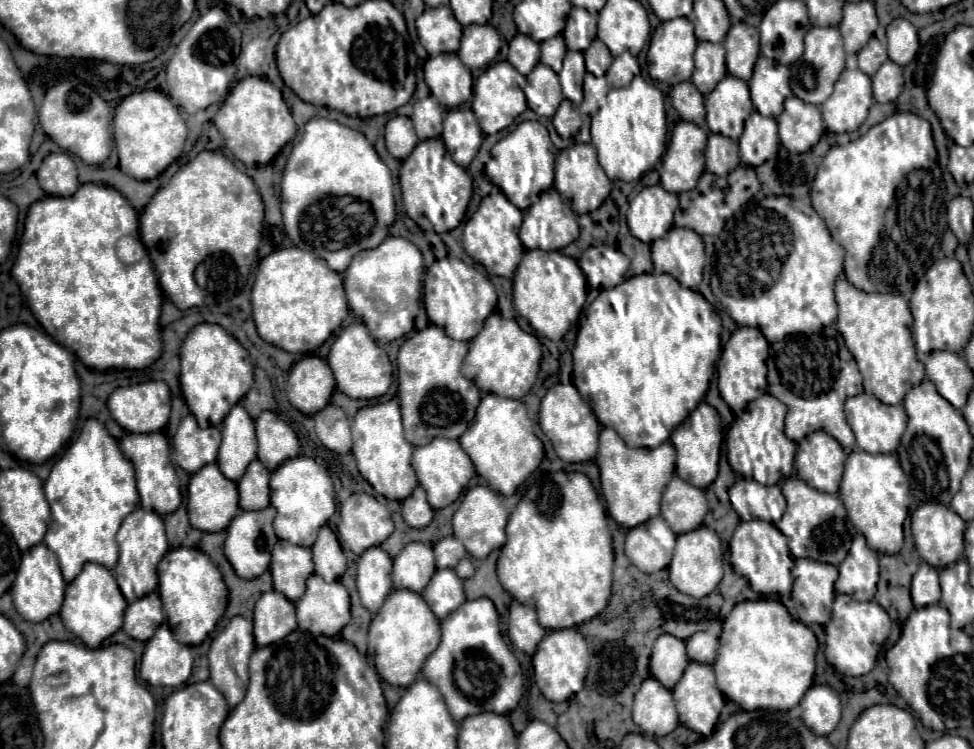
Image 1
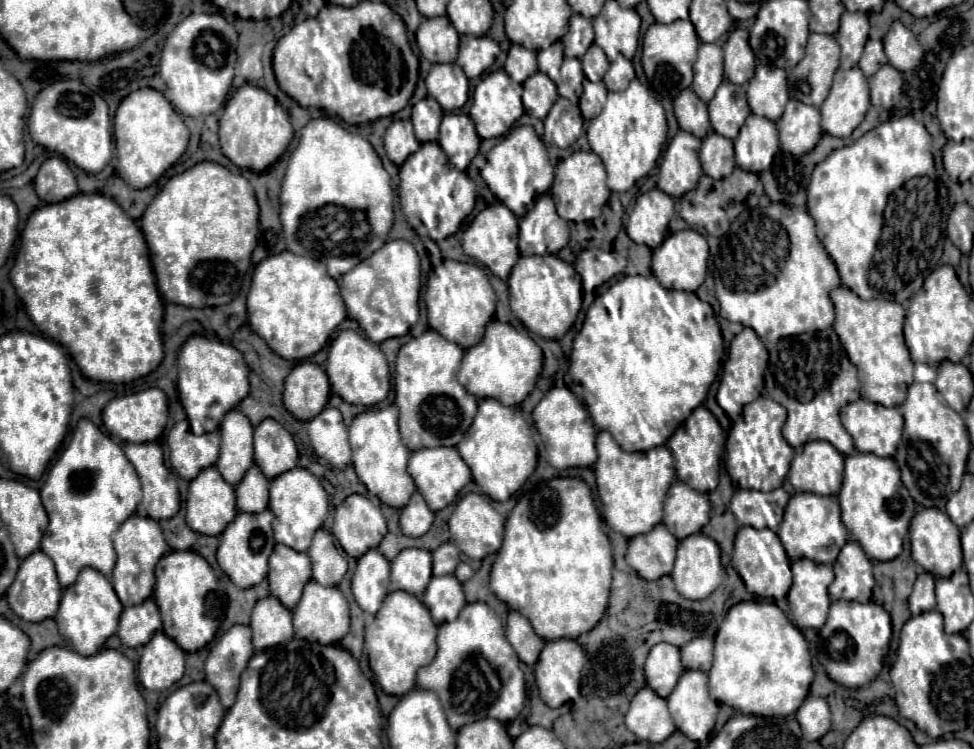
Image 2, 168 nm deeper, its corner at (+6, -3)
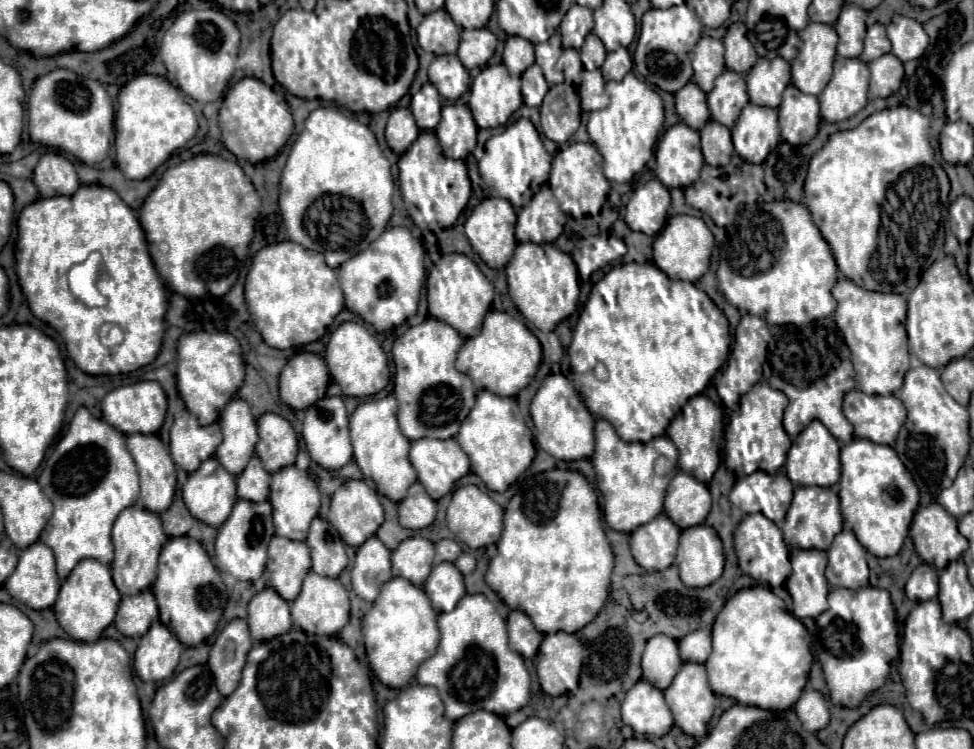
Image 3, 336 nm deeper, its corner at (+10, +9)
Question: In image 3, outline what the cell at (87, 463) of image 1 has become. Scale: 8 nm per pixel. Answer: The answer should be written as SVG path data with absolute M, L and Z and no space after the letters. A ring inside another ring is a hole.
M80 406L70 422L68 434L54 446L42 466L38 484L54 504L54 512L40 540L54 550L60 580L84 558L94 558L102 564L110 564L114 558L110 540L112 524L138 498L138 472L124 440L126 436L120 430L114 430L114 426L94 418Z

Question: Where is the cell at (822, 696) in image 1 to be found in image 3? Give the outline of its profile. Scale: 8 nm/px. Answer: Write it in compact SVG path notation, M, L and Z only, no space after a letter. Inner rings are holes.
M806 688L802 692L802 696L798 698L798 702L794 704L794 710L798 714L798 720L802 722L804 730L810 730L810 732L818 732L822 728L828 726L828 720L830 720L830 712L828 712L828 706L826 706L826 700L824 696L814 690L814 688Z

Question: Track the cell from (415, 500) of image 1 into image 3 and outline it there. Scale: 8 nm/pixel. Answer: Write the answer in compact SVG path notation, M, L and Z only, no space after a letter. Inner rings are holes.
M414 482L408 490L408 496L398 504L398 516L404 528L426 528L436 518L436 502L426 494L420 482Z

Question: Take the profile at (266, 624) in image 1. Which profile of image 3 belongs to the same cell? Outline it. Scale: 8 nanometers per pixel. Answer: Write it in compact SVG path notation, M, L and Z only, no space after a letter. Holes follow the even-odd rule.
M274 588L260 590L248 604L248 626L254 640L270 640L292 628L290 604Z

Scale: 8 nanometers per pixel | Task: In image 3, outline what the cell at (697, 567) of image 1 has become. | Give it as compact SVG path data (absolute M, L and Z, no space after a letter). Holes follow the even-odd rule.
M706 524L682 530L674 566L680 570L682 582L690 588L712 584L724 568L722 542L716 530Z

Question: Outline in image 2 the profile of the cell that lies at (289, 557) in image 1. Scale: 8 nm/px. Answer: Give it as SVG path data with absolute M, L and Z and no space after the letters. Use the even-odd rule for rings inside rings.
M278 544L270 556L270 594L276 596L288 610L300 602L306 582L312 578L312 566L306 552L290 550Z

